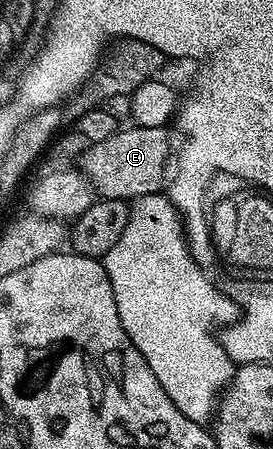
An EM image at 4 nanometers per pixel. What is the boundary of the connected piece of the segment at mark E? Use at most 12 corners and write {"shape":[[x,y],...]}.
{"shape":[[136,124],[89,146],[79,169],[101,198],[166,185],[170,131]]}

